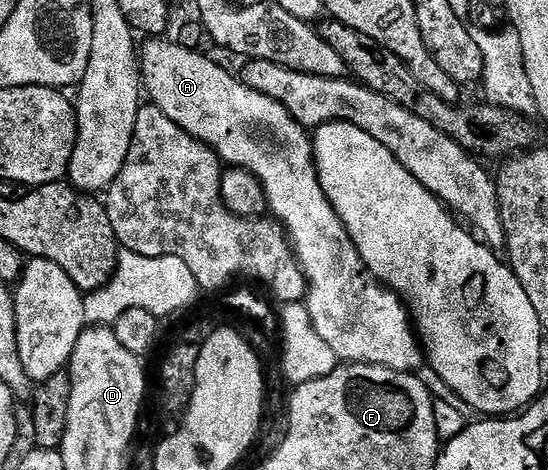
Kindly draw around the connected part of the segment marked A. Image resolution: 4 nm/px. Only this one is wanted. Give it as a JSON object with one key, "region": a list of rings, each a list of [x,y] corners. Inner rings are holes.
{"region":[[[152,36],[147,39],[148,42],[139,47],[138,61],[140,63],[140,77],[142,79],[143,89],[150,97],[151,105],[156,106],[162,111],[167,118],[174,120],[174,124],[178,124],[190,136],[194,136],[200,142],[206,143],[208,147],[221,160],[221,163],[228,166],[240,166],[244,170],[249,170],[251,174],[255,174],[259,178],[262,188],[264,189],[264,201],[267,209],[270,211],[271,217],[279,222],[284,228],[284,233],[288,236],[291,249],[294,251],[294,257],[298,265],[302,268],[304,278],[308,282],[308,293],[306,295],[306,305],[308,315],[314,324],[314,328],[318,332],[318,336],[322,336],[322,340],[326,340],[326,344],[330,344],[330,348],[337,356],[341,363],[351,364],[361,362],[362,364],[378,364],[386,368],[394,368],[395,370],[406,370],[416,372],[422,366],[422,347],[418,341],[418,335],[414,329],[414,323],[408,313],[408,307],[404,305],[400,295],[395,294],[387,286],[376,281],[369,274],[368,269],[364,267],[362,256],[358,252],[358,248],[354,244],[354,240],[350,240],[350,236],[346,232],[346,228],[342,224],[342,220],[338,216],[338,212],[334,212],[334,208],[330,204],[330,200],[326,200],[326,192],[322,192],[322,184],[318,180],[318,172],[316,171],[316,161],[314,160],[314,152],[312,151],[312,134],[298,120],[294,120],[294,116],[290,116],[290,112],[286,112],[286,108],[282,104],[278,104],[278,100],[270,100],[270,96],[262,96],[262,92],[254,92],[254,88],[250,88],[239,77],[236,78],[224,66],[219,66],[212,58],[207,58],[204,52],[200,50],[191,50],[185,46],[181,46],[179,41],[172,40],[167,42],[167,37]]]}

